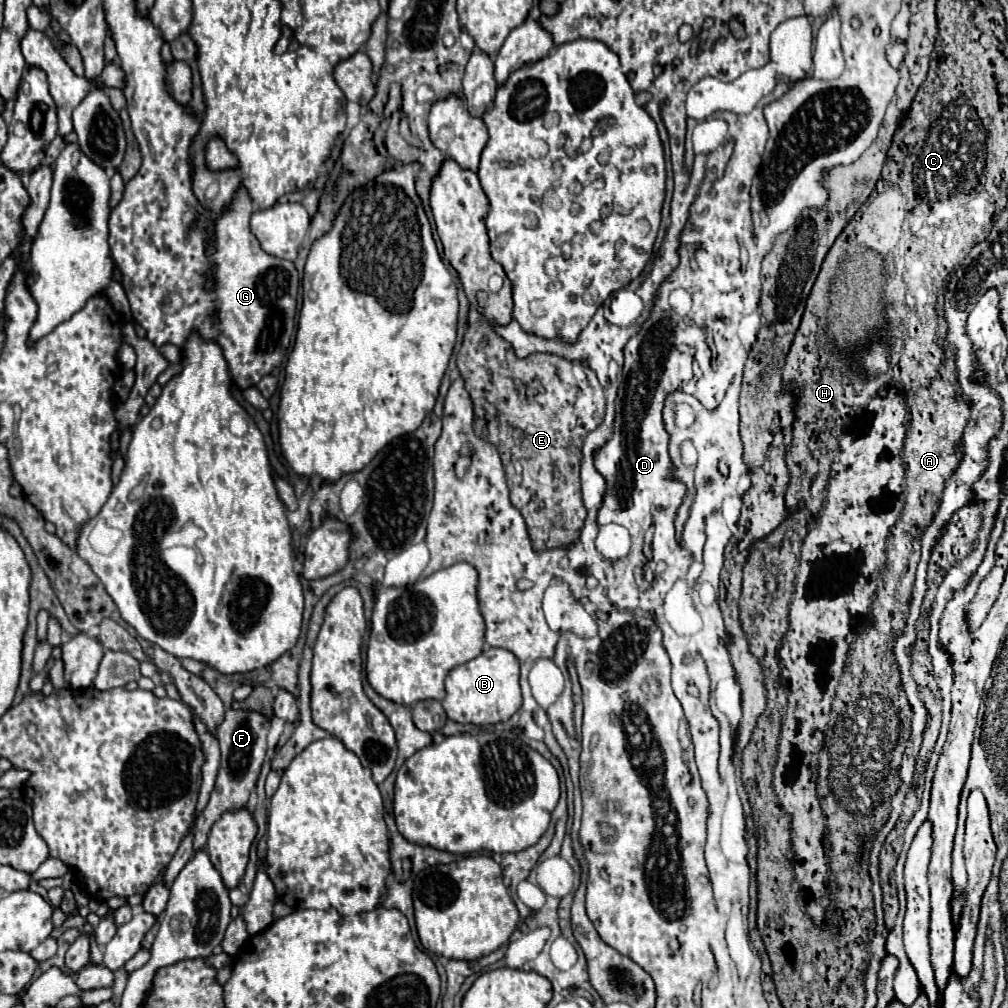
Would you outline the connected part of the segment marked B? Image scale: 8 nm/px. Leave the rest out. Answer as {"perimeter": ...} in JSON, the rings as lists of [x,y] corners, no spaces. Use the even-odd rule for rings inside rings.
{"perimeter":[[[488,647],[476,659],[454,667],[446,677],[446,699],[442,707],[448,719],[456,723],[492,725],[508,721],[522,705],[518,683],[518,659],[508,649]]]}

